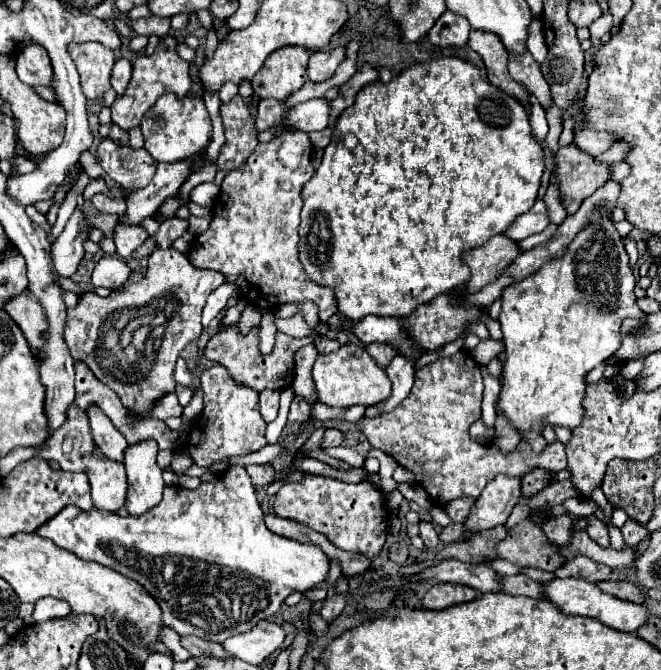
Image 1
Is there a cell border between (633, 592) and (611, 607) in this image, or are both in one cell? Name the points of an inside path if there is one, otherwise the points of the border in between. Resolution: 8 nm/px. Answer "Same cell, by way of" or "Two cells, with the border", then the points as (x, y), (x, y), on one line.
Two cells, with the border (596, 584), (606, 594), (620, 598), (620, 600), (644, 605)

